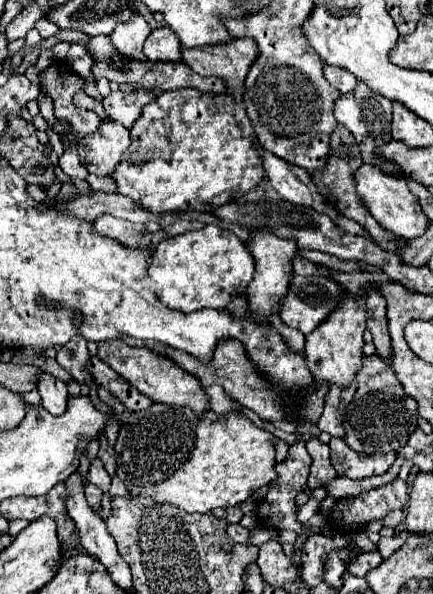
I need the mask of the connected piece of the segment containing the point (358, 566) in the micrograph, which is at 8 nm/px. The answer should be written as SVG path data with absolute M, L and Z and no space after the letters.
M375 551L375 553L359 553L357 559L353 559L353 561L349 563L349 571L351 571L353 575L357 575L357 577L365 577L371 569L379 567L381 561L383 561L383 559L381 559L379 551Z

